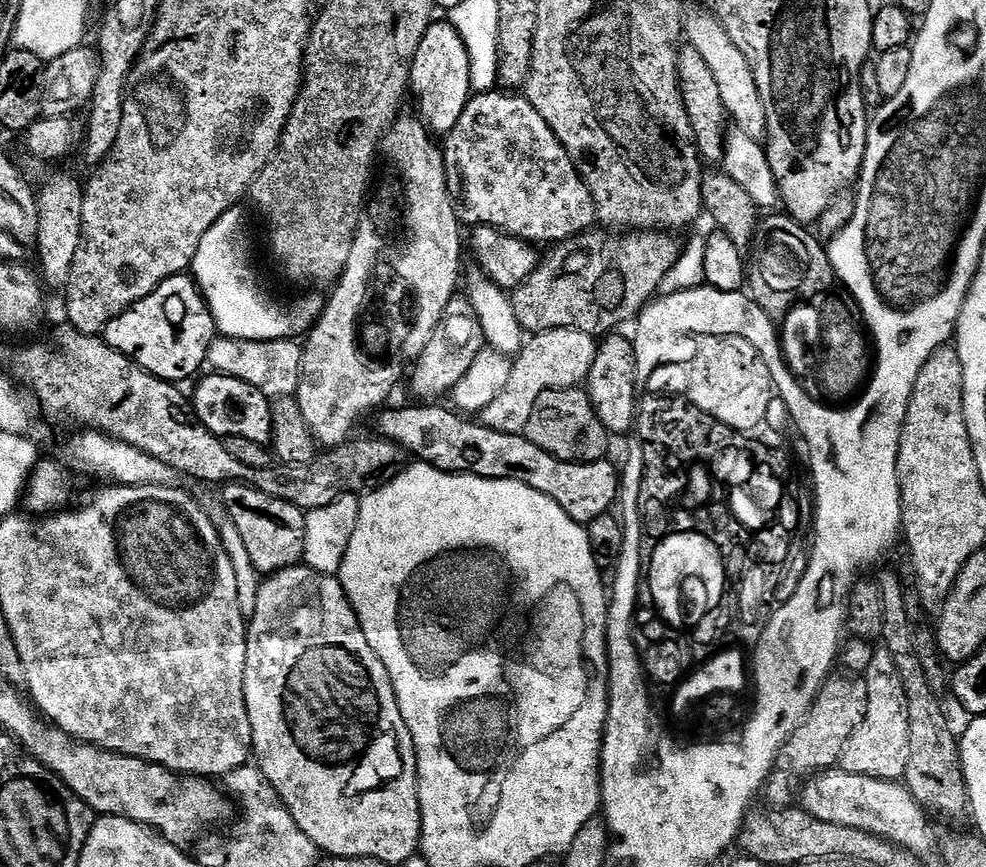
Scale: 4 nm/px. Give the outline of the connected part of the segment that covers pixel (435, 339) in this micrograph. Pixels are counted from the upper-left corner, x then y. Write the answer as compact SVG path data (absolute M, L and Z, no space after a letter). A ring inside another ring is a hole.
M453 298L446 306L442 322L434 326L434 334L426 342L426 346L419 349L420 361L412 372L412 392L424 402L432 402L436 396L447 397L455 384L466 374L474 363L480 351L486 347L482 326L475 316L467 299Z

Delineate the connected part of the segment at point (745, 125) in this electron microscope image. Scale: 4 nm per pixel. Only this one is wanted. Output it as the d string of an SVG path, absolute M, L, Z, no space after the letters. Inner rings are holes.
M710 12L694 15L691 13L685 21L684 36L687 43L699 52L712 71L718 84L724 111L731 121L733 118L733 125L754 140L761 141L767 135L768 123L766 122L765 107L758 94L757 83L754 82L753 71L750 70L745 56L726 34L720 21Z

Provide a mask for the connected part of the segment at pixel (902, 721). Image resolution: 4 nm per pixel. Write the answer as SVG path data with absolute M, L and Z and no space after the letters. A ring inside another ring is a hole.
M884 647L876 648L874 658L870 658L868 671L863 673L862 678L868 687L866 718L862 718L862 726L858 726L850 742L846 742L839 767L845 768L850 774L899 781L910 754L910 722L906 714L906 690L902 690L902 678L898 678L894 658L890 658Z

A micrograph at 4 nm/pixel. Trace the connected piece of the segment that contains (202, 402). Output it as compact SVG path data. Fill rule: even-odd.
M207 373L192 394L193 408L211 433L218 437L238 436L253 439L260 445L269 445L272 440L273 416L271 399L250 383L232 375Z

